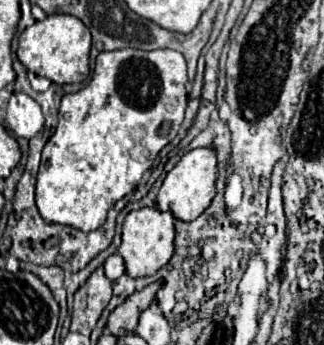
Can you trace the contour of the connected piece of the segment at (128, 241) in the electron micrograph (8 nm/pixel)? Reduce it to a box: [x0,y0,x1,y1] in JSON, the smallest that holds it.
[118,208,174,278]

